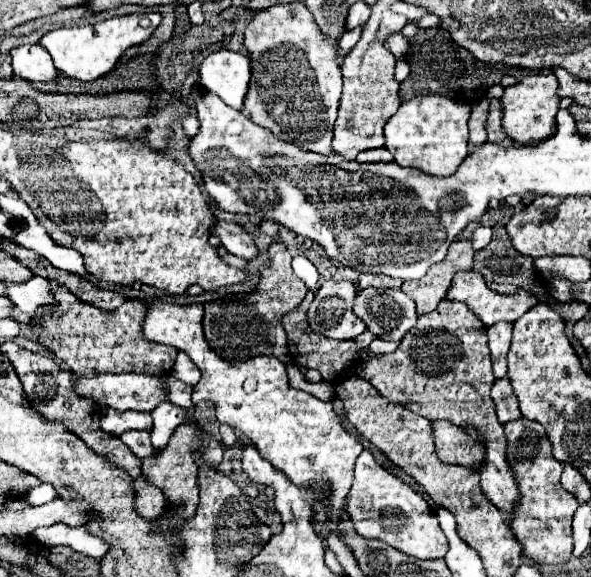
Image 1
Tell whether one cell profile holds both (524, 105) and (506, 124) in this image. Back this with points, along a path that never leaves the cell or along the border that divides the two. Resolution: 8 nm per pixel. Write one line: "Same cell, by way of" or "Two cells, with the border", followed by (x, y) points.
Same cell, by way of (516, 117)

